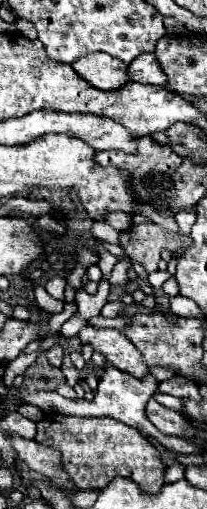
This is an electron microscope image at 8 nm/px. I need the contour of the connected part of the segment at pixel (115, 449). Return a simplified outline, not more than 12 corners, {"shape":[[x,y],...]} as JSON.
{"shape":[[48,413],[36,441],[62,453],[78,489],[116,477],[146,493],[166,465],[134,427]]}

